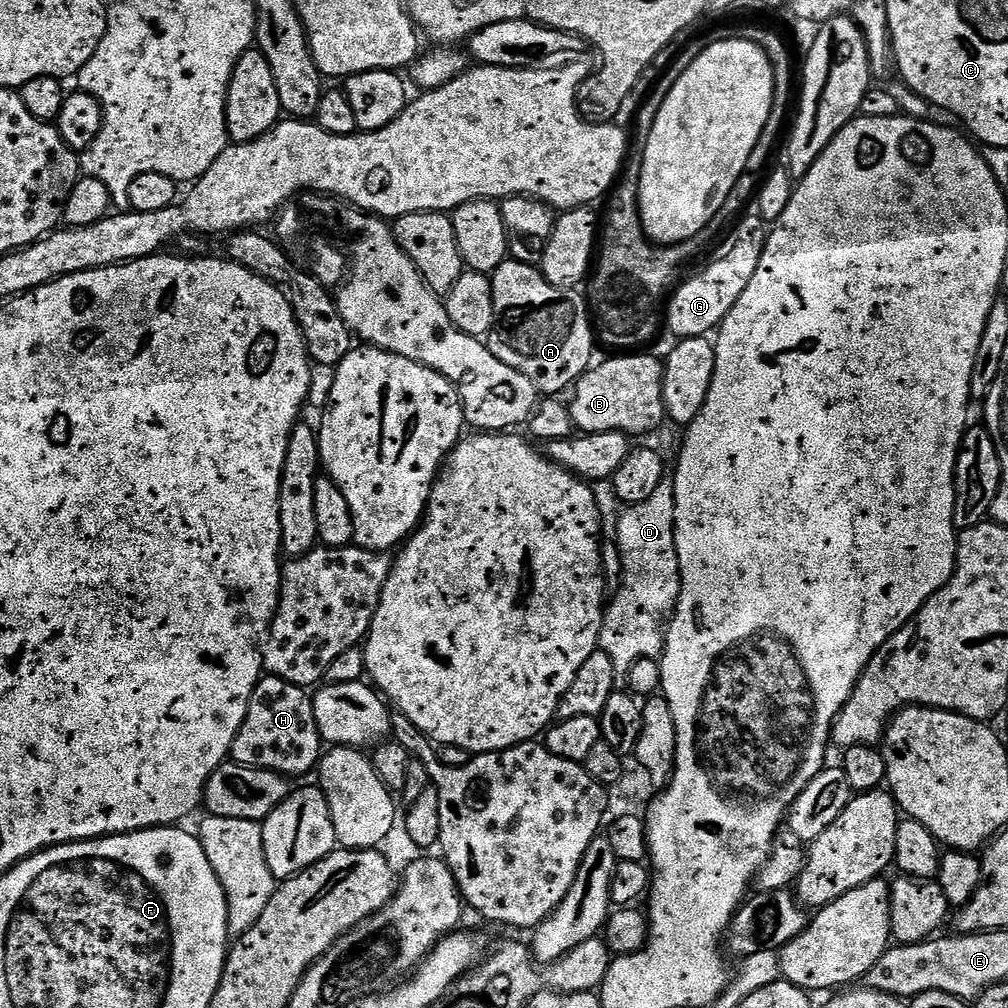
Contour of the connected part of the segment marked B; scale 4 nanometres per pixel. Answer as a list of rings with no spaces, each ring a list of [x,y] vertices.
[[[616,354],[613,360],[604,360],[600,365],[589,367],[588,371],[576,381],[571,389],[568,409],[572,415],[572,426],[577,433],[622,432],[629,438],[640,436],[643,432],[652,432],[660,423],[665,423],[662,382],[664,365],[661,357],[636,356],[640,354]]]

